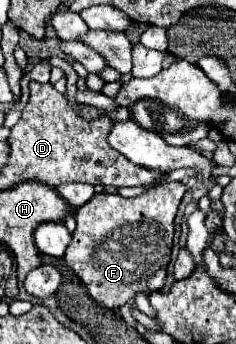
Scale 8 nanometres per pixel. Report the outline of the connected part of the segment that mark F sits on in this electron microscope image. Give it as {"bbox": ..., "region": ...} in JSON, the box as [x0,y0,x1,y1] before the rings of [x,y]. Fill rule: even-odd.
{"bbox":[64,182,186,310],"region":[[[166,182],[152,186],[136,198],[122,198],[120,194],[94,194],[90,202],[74,212],[76,230],[72,232],[72,242],[66,248],[64,262],[80,278],[96,304],[108,310],[118,310],[120,306],[132,302],[138,292],[150,294],[162,290],[172,252],[174,218],[184,192],[186,186],[182,182]],[[110,236],[120,236],[122,248],[116,252],[98,250],[102,248],[100,242]]]}

